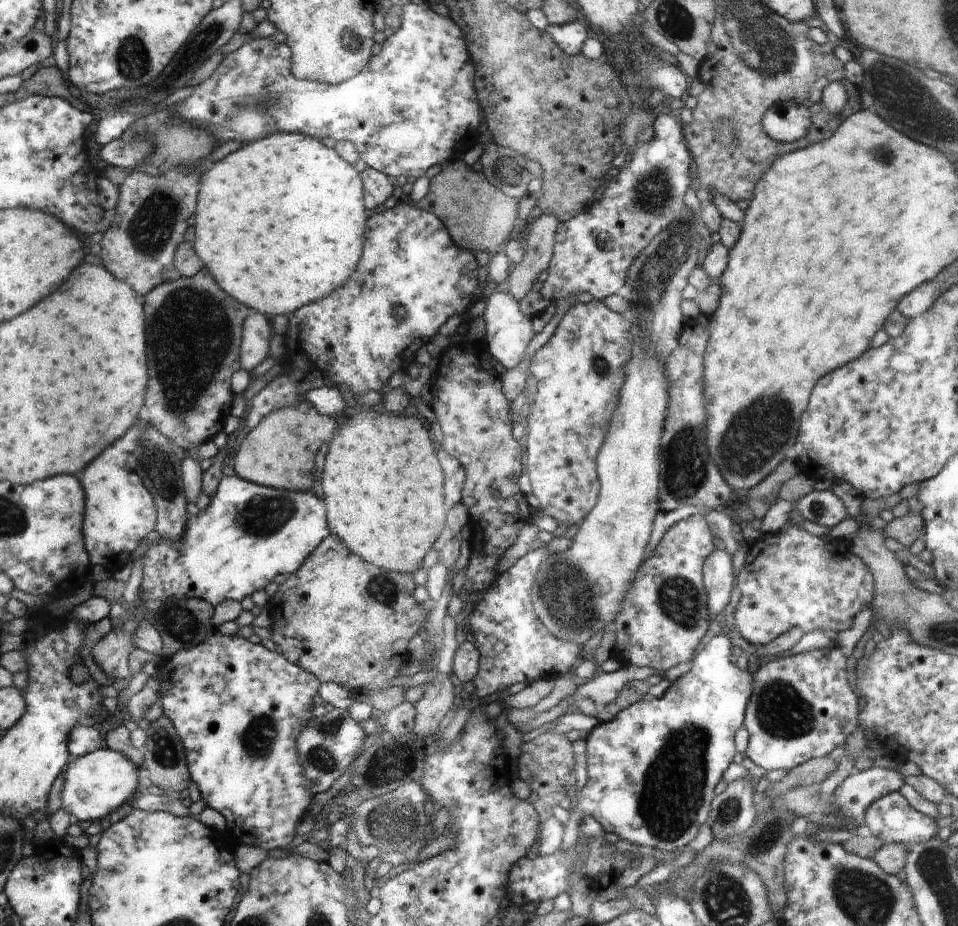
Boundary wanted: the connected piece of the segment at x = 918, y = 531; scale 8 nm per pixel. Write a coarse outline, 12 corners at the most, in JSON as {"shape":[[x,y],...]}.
{"shape":[[913,504],[911,512],[887,523],[885,538],[910,548],[924,532]]}

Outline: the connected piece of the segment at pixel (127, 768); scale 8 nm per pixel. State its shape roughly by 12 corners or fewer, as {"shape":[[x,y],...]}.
{"shape":[[103,745],[67,764],[62,806],[102,818],[136,788],[134,764]]}

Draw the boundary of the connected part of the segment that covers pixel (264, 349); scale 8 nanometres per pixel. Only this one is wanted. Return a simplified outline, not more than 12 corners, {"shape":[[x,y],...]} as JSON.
{"shape":[[270,318],[243,320],[241,368],[252,372],[269,356]]}

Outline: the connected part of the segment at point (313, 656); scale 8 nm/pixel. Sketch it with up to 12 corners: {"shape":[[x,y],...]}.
{"shape":[[334,534],[269,599],[276,651],[388,690],[428,609]]}

